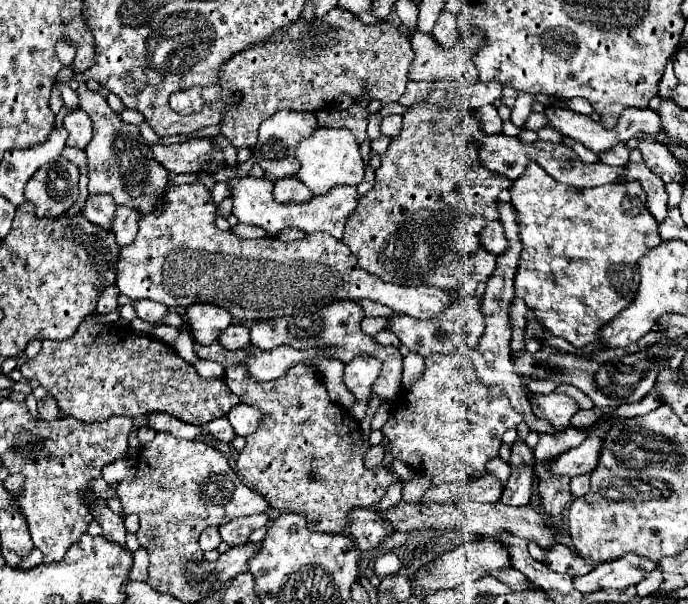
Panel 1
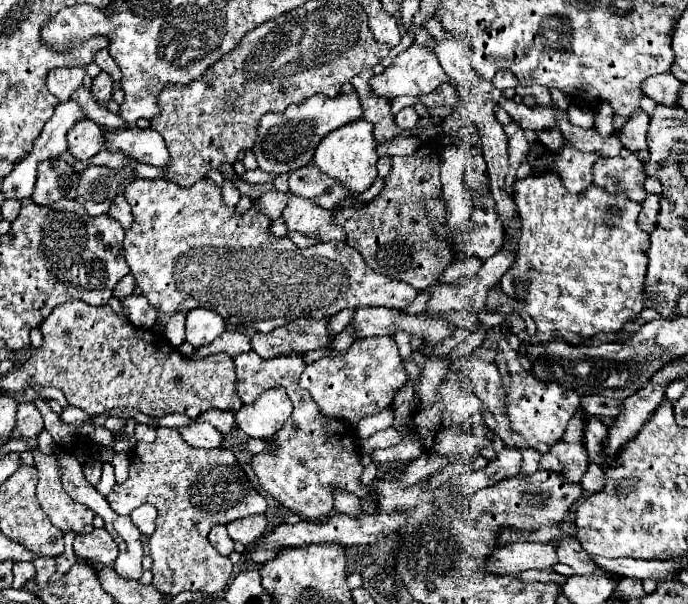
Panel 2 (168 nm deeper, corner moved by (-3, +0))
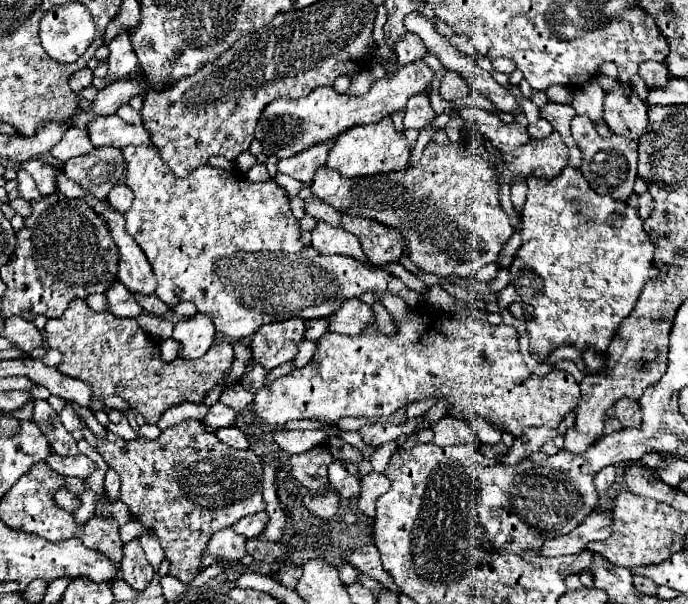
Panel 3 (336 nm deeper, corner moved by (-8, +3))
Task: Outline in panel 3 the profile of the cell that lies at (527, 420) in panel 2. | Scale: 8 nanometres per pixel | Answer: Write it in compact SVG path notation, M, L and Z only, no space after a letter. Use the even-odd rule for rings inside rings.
M408 306L404 320L396 320L394 324L398 328L396 334L380 332L376 322L368 324L358 336L340 336L326 332L316 340L316 354L304 368L292 370L286 376L276 378L270 386L264 386L256 392L256 416L266 424L276 426L290 420L318 420L332 424L346 416L390 416L412 402L436 396L438 400L448 400L446 414L462 420L480 416L488 424L500 430L508 430L518 438L522 430L530 426L556 428L564 420L564 416L572 412L580 402L580 388L572 374L554 368L550 374L540 378L528 370L518 350L518 332L514 326L490 324L488 318L474 314L458 320L446 312L438 312L432 308L426 310L426 306Z

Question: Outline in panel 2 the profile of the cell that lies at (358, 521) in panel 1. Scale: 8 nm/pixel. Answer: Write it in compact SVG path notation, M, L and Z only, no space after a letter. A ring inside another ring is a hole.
M335 493L335 509L339 513L345 513L349 517L359 517L363 513L361 509L361 501L357 497L351 497L351 493Z

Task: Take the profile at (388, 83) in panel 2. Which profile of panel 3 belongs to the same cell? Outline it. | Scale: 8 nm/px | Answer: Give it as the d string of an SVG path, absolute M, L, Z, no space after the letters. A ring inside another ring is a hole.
M424 60L408 64L400 68L390 78L380 78L372 90L364 96L346 96L336 94L334 88L318 88L310 96L302 100L288 100L288 98L276 98L262 110L262 116L256 124L256 140L262 142L262 148L268 156L276 158L290 158L314 144L326 142L342 132L346 132L352 126L358 124L370 124L378 122L384 116L390 116L396 110L406 108L406 100L412 94L420 94L426 90L428 82L434 78L434 72L428 68Z

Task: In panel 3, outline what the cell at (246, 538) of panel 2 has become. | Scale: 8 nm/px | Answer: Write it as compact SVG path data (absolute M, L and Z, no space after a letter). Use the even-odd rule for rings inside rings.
M256 512L256 514L244 516L232 528L234 528L234 532L238 532L246 538L256 538L256 534L260 534L260 530L264 530L266 522L268 522L268 514L266 512Z

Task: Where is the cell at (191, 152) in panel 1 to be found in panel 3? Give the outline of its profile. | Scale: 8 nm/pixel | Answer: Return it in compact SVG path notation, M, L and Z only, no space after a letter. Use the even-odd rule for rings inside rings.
M116 114L112 116L96 116L88 128L88 138L90 142L98 148L98 146L114 146L118 150L126 148L126 146L146 146L150 144L148 132L144 130L144 126L128 126L126 122L122 122L122 118L118 118Z

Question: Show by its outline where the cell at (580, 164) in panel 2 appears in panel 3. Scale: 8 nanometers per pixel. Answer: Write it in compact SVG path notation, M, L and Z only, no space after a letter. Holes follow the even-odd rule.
M558 132L542 140L530 138L526 144L508 152L494 148L494 154L478 136L466 136L462 142L448 144L430 140L420 162L398 172L350 180L340 176L338 170L322 166L314 174L312 192L342 214L370 218L398 230L406 240L408 258L420 270L436 276L474 278L470 272L496 262L502 246L514 234L498 200L500 168L506 168L510 176L528 178L558 176L568 164L568 146Z

